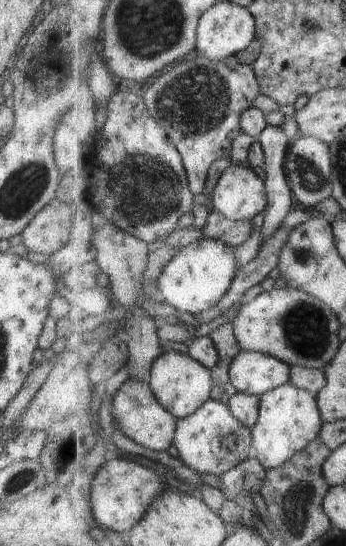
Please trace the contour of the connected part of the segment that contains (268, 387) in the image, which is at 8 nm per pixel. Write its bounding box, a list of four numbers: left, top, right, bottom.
[230,350,292,397]

